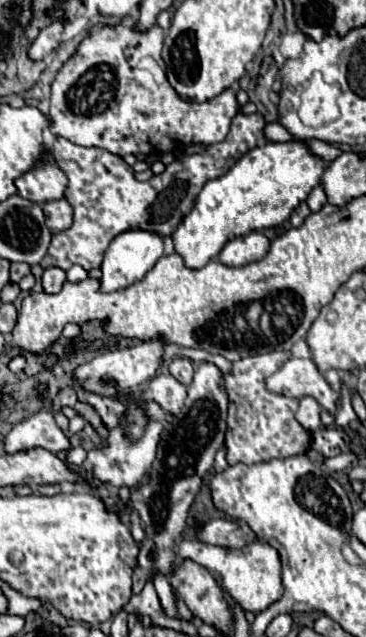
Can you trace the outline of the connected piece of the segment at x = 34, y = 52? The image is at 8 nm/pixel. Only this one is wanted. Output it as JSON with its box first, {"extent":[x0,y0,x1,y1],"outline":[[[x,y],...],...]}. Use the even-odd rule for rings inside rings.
{"extent":[28,21,62,61],"outline":[[[54,21],[50,23],[48,27],[44,27],[40,31],[40,35],[36,37],[36,41],[30,45],[28,49],[28,57],[38,61],[38,59],[44,59],[48,53],[54,51],[54,47],[60,43],[60,37],[62,37],[62,23],[60,21]]]}

